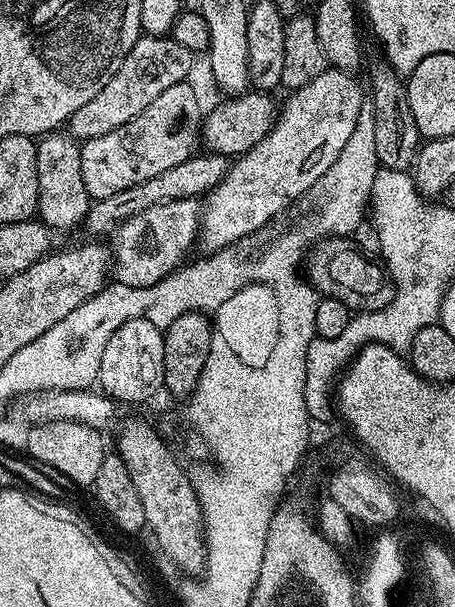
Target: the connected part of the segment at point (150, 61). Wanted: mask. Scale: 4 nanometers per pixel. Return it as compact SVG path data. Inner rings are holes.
M143 35L129 49L125 61L121 61L121 69L109 77L105 89L93 97L93 101L88 101L86 105L81 105L77 113L73 113L69 120L70 134L76 140L86 141L93 137L101 137L105 133L113 133L121 125L133 121L137 113L145 109L145 105L153 105L165 89L172 85L184 82L191 71L191 59L193 52L185 49L185 45L177 45L177 41L162 35Z

